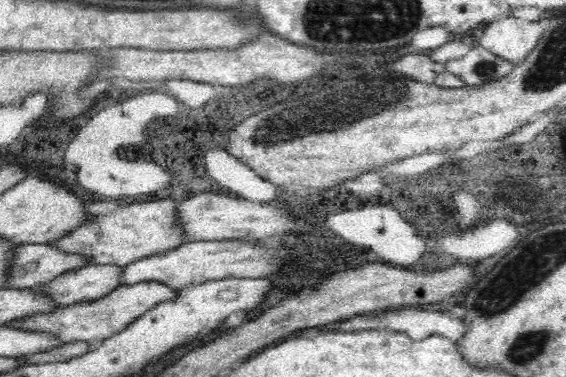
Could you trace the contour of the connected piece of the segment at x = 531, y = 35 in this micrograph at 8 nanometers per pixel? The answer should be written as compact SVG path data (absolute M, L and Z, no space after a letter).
M508 17L502 21L492 21L484 29L484 37L478 45L516 66L536 47L546 29L548 19L528 23Z

